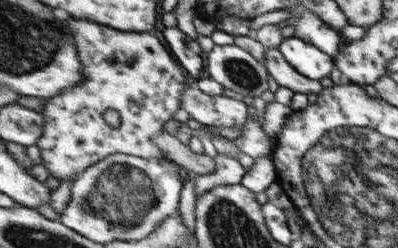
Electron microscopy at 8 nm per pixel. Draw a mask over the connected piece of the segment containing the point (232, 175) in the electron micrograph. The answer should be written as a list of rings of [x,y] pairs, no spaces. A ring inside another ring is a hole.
[[[216,153],[214,154],[217,168],[215,172],[206,175],[199,175],[195,178],[196,195],[203,196],[206,192],[217,188],[220,185],[241,184],[247,174],[241,162],[234,156]]]

